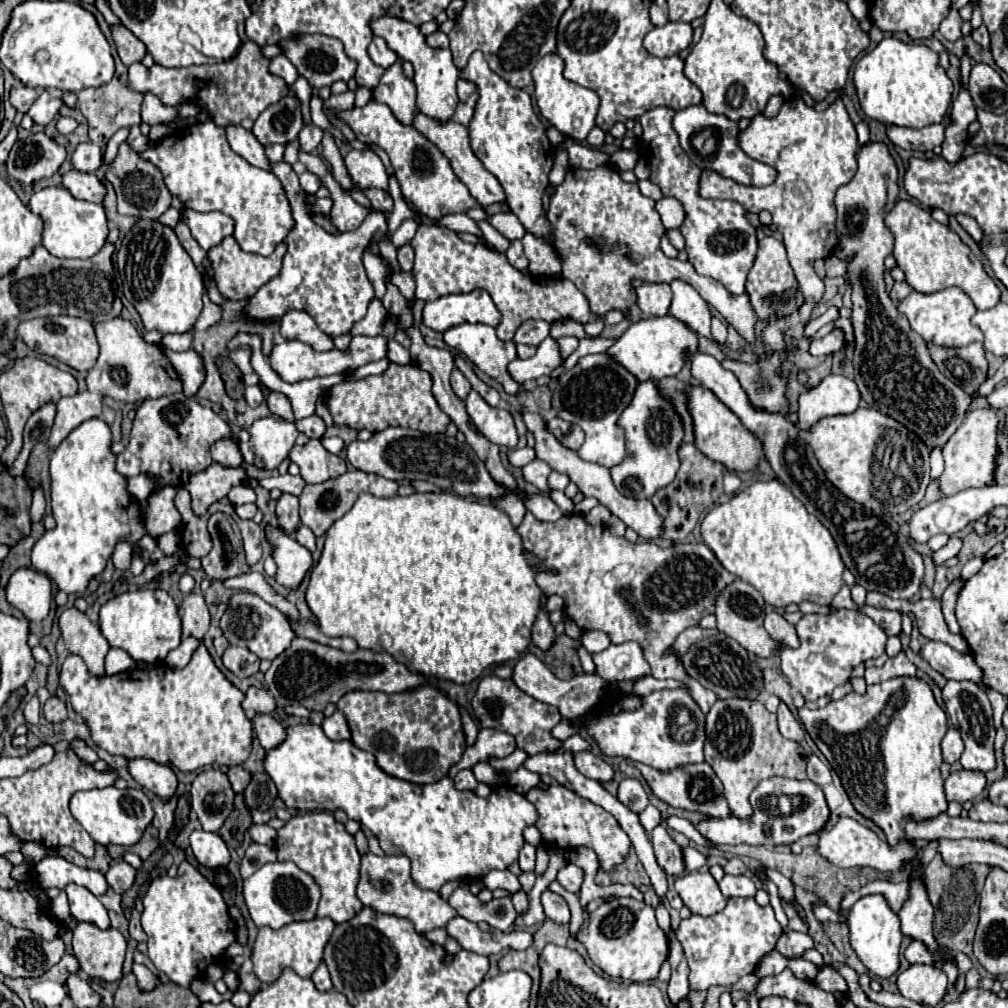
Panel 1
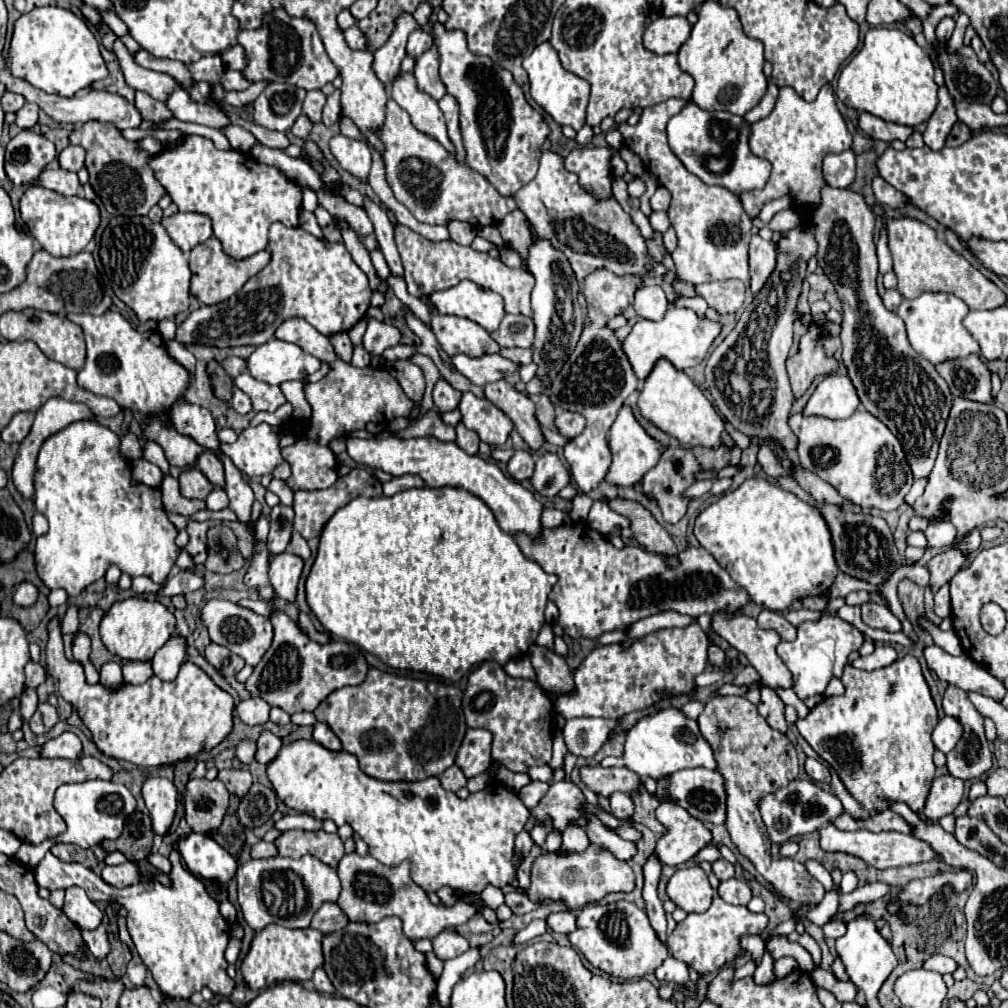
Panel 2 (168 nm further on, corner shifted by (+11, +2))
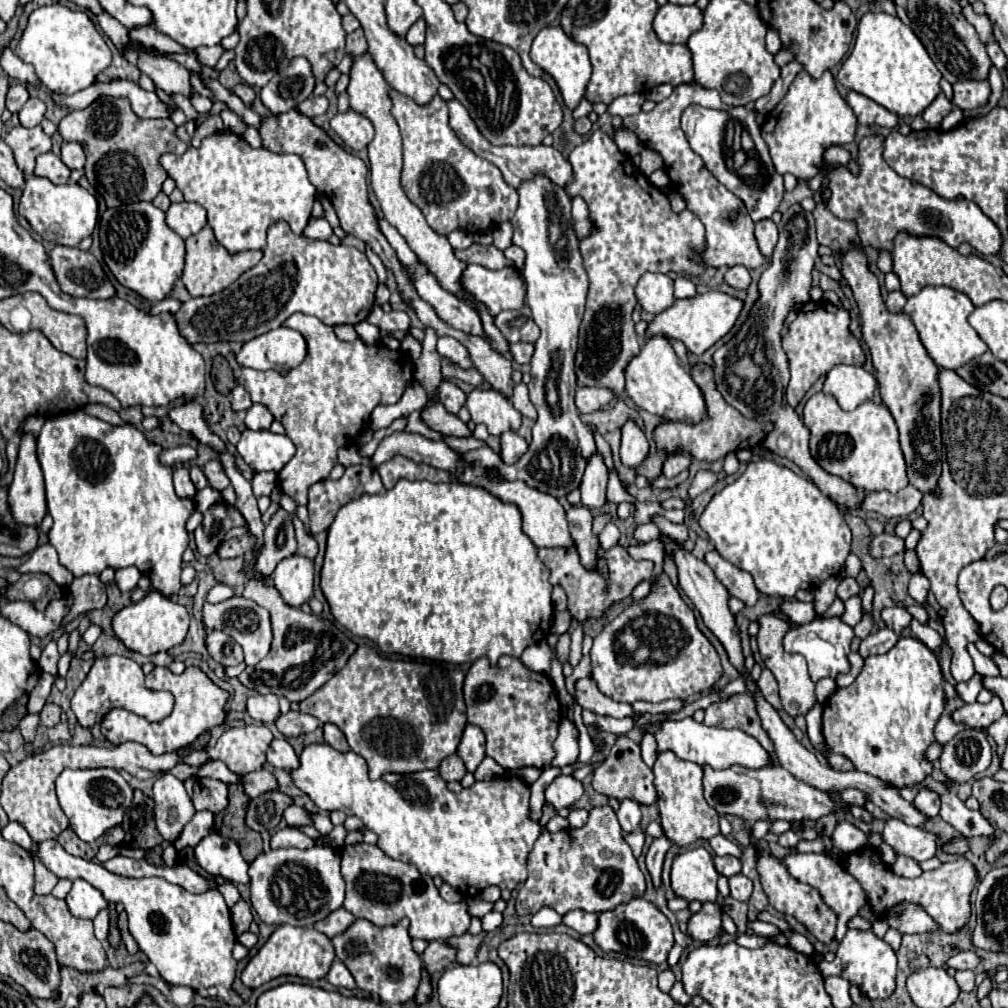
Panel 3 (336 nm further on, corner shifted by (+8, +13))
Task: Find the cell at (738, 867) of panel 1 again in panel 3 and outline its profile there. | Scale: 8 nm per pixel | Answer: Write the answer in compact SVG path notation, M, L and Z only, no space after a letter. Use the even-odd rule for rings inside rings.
M714 856L714 866L726 878L740 872L740 860L734 856Z

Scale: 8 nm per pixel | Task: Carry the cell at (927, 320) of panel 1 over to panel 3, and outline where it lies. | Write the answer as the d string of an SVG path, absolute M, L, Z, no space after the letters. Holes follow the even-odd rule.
M926 286L920 290L920 294L910 296L904 306L904 312L912 318L930 358L940 368L948 368L948 370L956 370L958 366L966 364L972 358L982 356L988 350L986 342L968 324L968 316L972 310L974 304L970 302L970 298L948 286Z

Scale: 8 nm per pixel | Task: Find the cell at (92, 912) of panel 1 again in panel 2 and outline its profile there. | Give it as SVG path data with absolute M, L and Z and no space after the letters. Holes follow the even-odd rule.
M81 887L67 889L63 911L81 929L95 929L103 919L103 913L99 911L99 907L87 897L87 893Z

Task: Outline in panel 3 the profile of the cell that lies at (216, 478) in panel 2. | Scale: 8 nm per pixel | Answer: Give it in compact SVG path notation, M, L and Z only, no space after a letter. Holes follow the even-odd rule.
M216 458L210 460L210 462L204 466L204 474L206 474L210 486L216 488L216 490L220 490L220 492L222 492L226 486L230 486L230 480L228 480L228 476L226 476L224 470L222 470L220 460L216 460Z

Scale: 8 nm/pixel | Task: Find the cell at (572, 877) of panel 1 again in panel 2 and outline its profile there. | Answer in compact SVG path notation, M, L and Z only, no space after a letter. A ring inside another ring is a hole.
M591 843L583 853L541 853L531 865L531 885L525 889L525 895L533 903L551 899L555 903L565 903L569 909L583 909L609 893L627 893L633 891L633 887L635 875L627 861L621 861L611 851Z

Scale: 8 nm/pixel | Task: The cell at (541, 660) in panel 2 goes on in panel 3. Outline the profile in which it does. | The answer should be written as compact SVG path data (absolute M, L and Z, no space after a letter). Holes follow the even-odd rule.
M580 678L576 680L576 690L574 690L576 702L586 708L592 710L596 714L606 714L606 716L614 716L614 718L624 718L624 716L632 716L634 710L630 704L620 704L614 702L612 698L604 696L592 678Z

